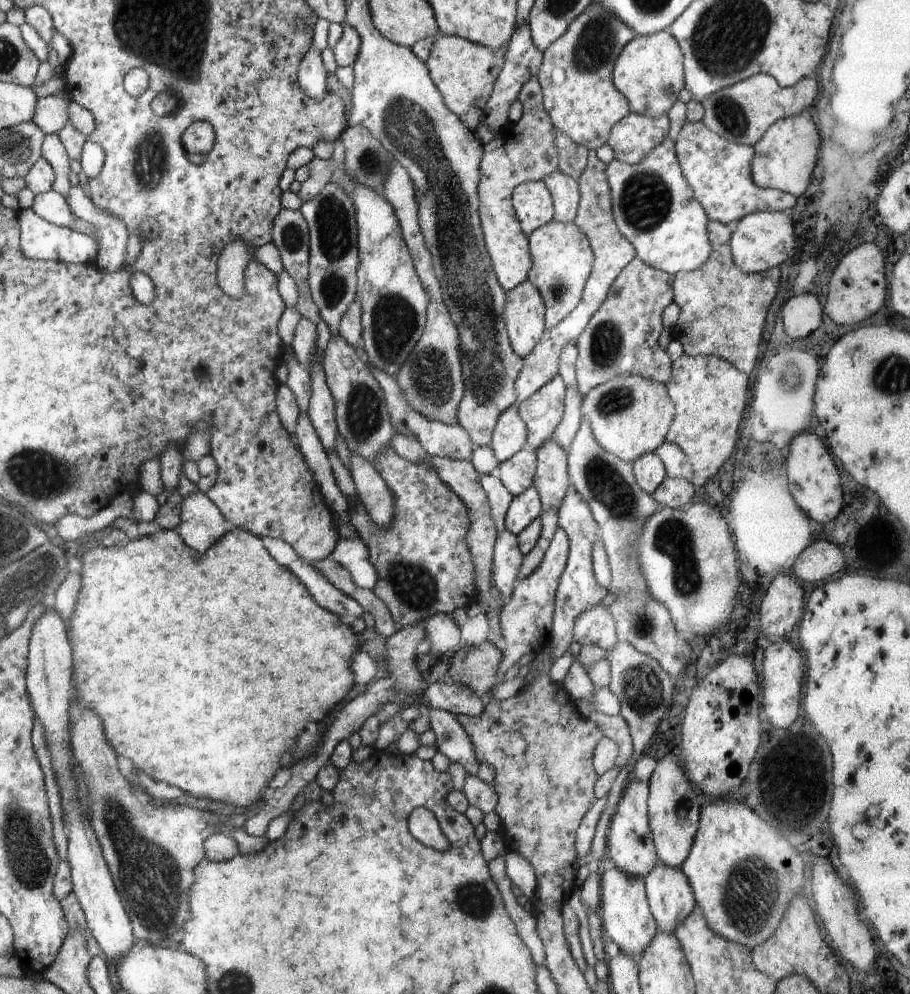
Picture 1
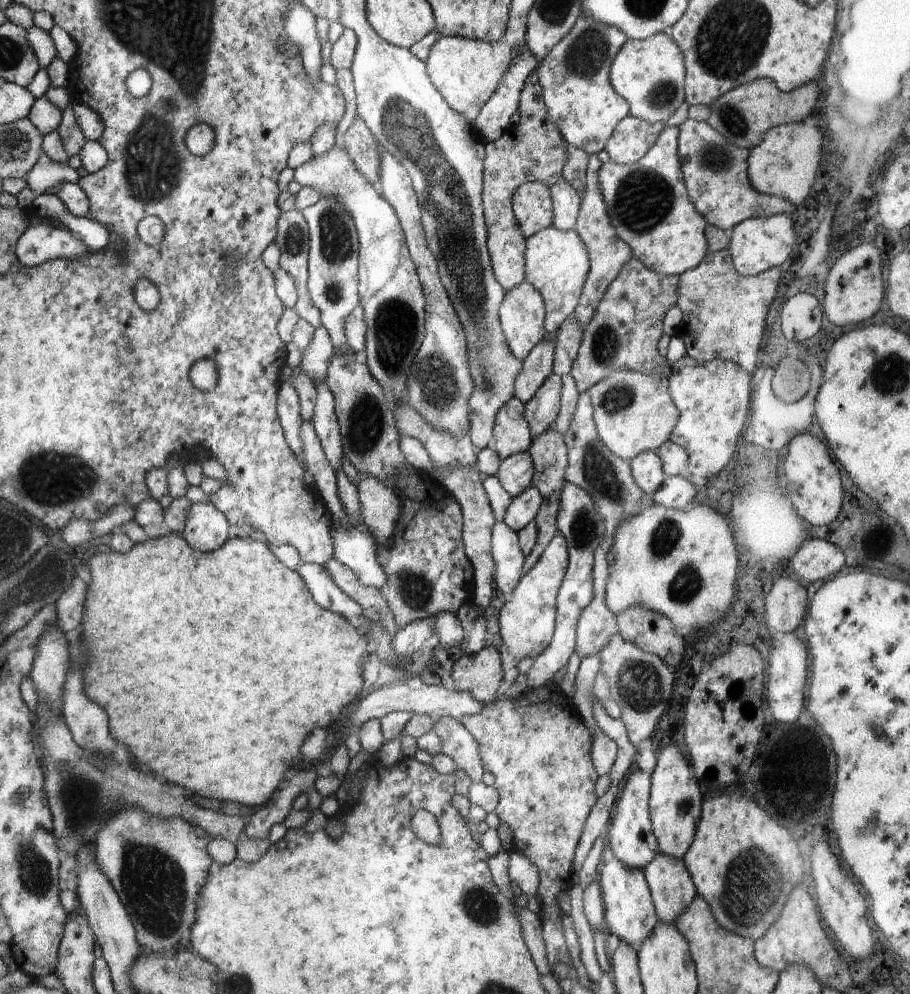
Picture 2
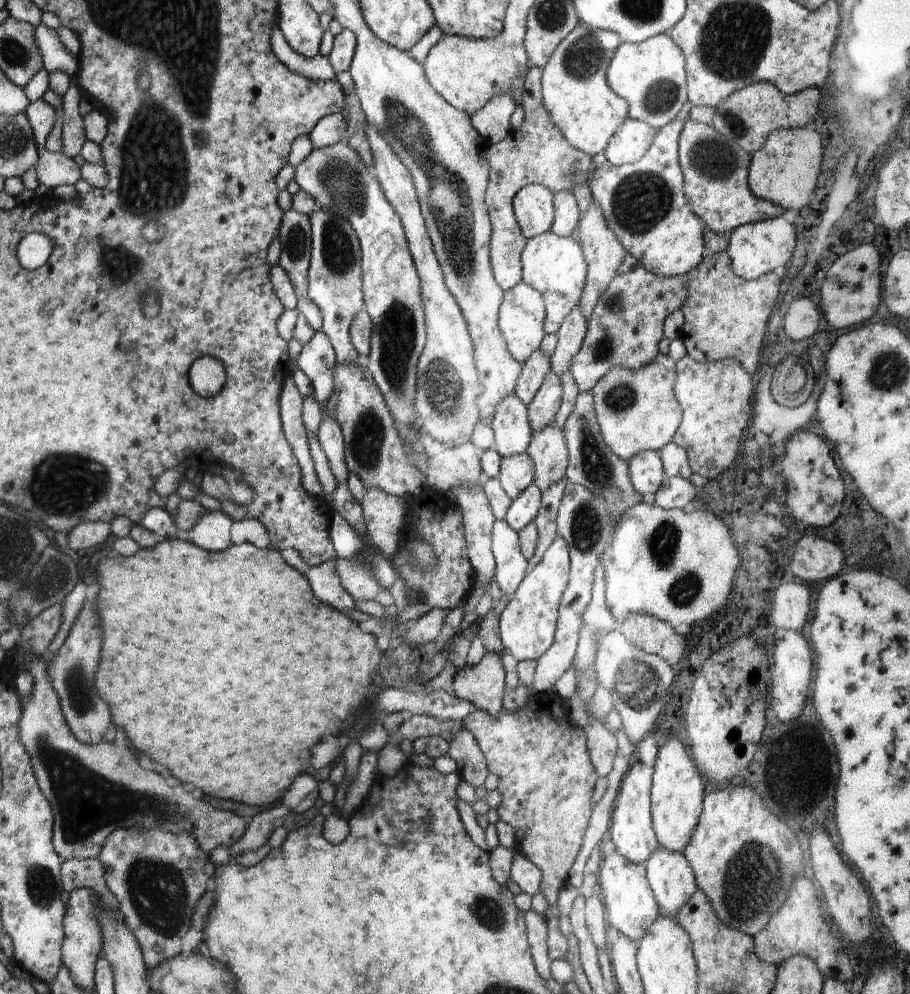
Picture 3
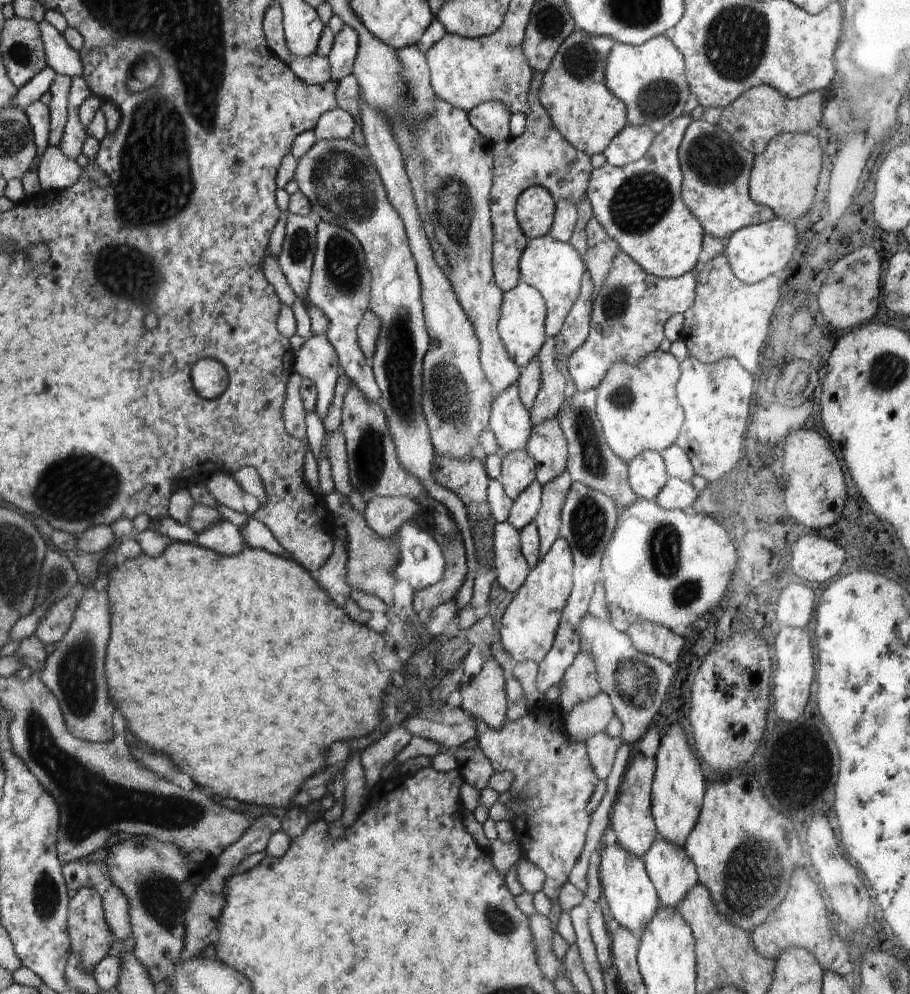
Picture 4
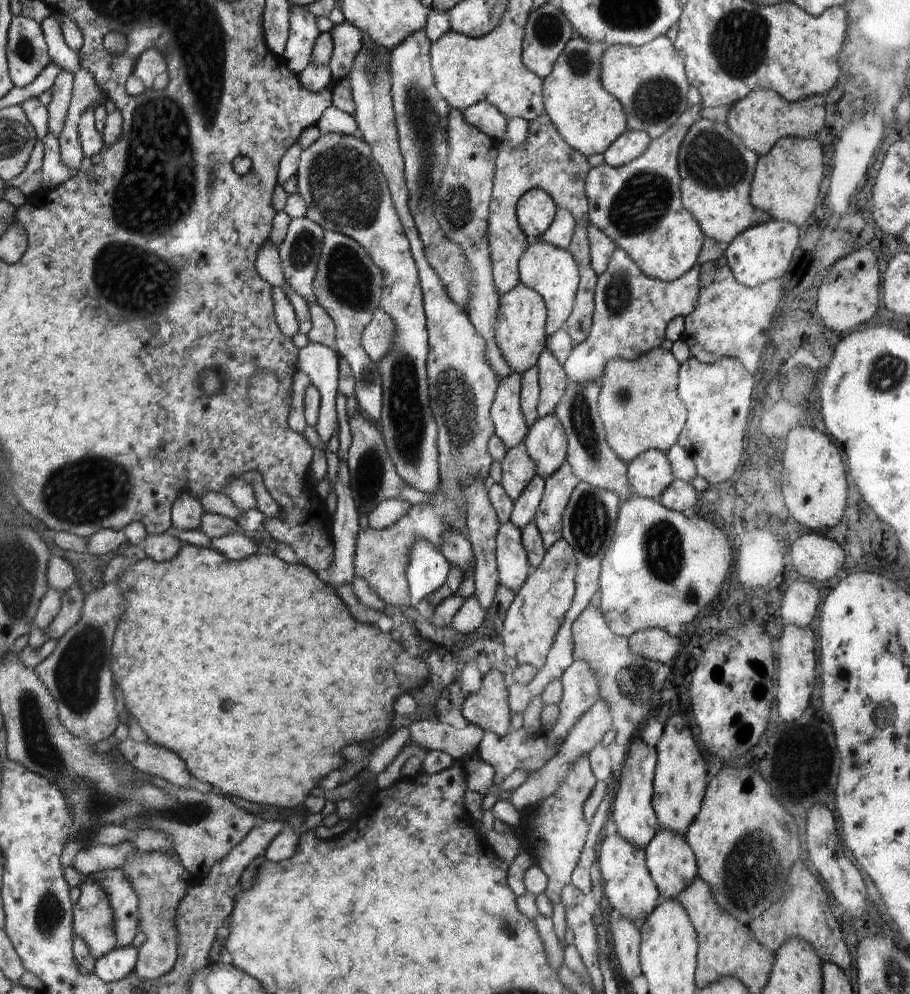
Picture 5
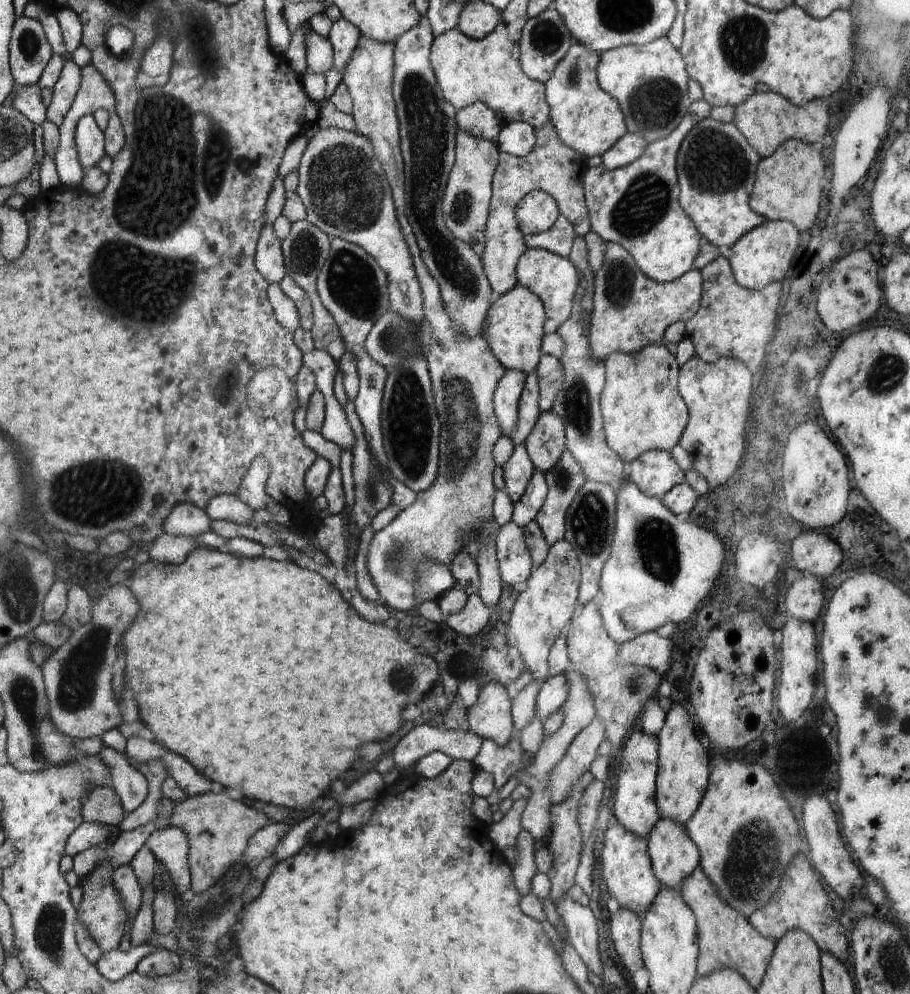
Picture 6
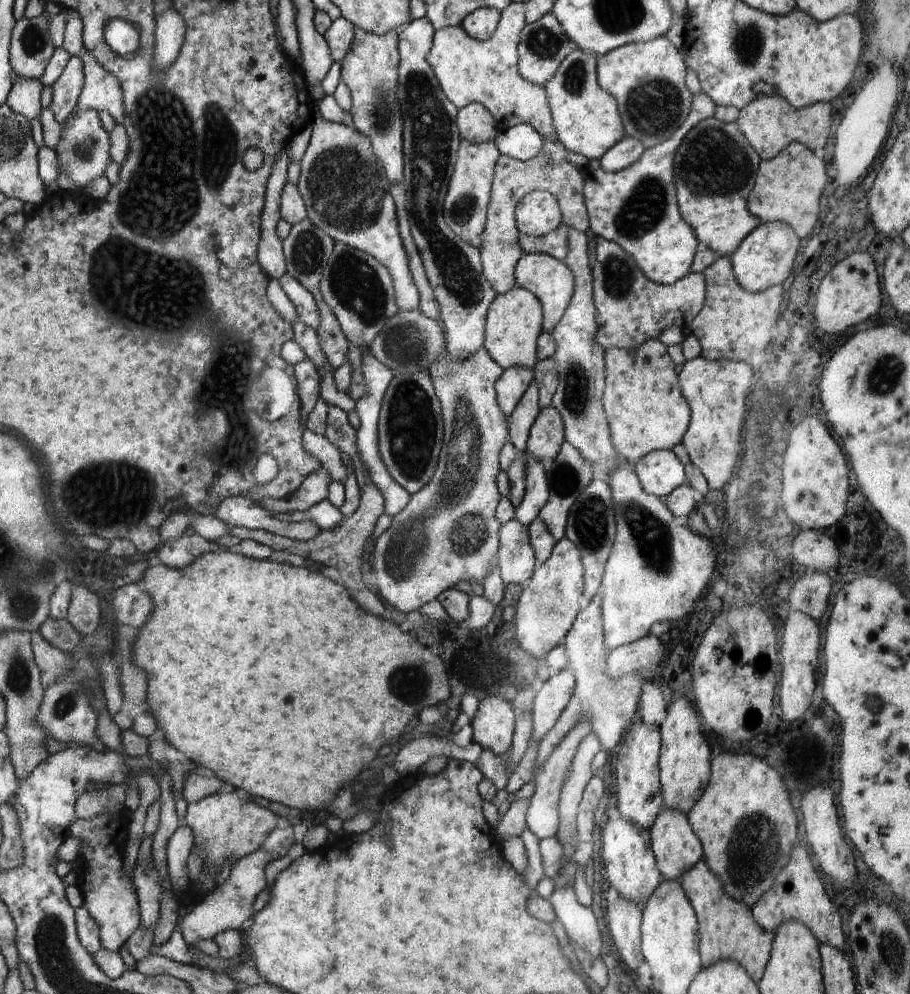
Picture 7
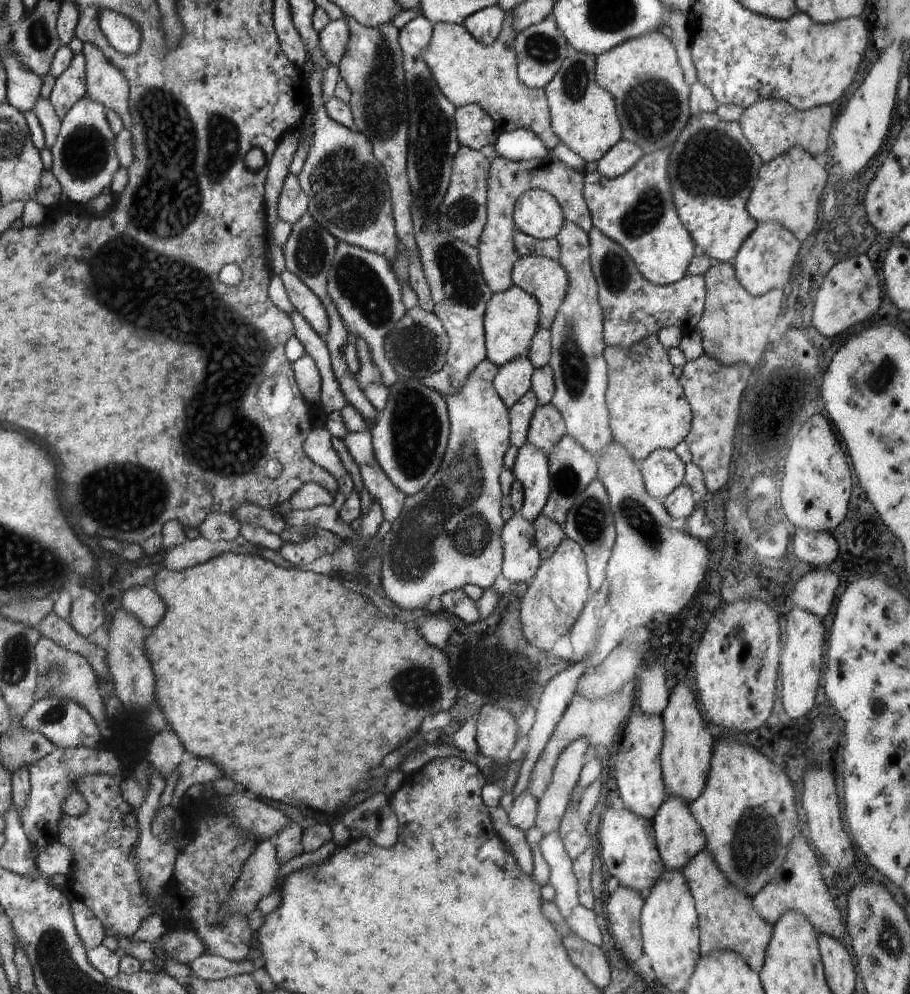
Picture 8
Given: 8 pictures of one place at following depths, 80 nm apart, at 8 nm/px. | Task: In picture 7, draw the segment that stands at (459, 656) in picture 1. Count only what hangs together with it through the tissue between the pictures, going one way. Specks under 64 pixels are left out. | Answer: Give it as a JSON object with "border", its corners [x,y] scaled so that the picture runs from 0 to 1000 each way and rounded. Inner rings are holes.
{"border":[[[545,699],[532,701],[519,724],[521,746],[554,761],[564,748],[566,724],[567,714],[556,703]]]}

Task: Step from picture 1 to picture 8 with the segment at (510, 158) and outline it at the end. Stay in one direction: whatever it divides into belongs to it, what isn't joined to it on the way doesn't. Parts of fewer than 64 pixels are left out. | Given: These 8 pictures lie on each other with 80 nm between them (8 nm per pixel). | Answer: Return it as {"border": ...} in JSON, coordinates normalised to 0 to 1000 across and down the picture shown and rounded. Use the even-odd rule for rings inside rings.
{"border":[[[607,150],[596,160],[587,162],[564,163],[556,159],[546,158],[538,167],[536,175],[535,223],[531,230],[527,243],[524,246],[527,269],[531,280],[541,294],[552,295],[564,288],[563,272],[570,262],[571,256],[565,246],[565,209],[571,197],[585,190],[601,192],[615,205],[621,223],[629,223],[644,234],[651,232],[649,216],[641,197],[643,175],[633,172],[614,161]]]}

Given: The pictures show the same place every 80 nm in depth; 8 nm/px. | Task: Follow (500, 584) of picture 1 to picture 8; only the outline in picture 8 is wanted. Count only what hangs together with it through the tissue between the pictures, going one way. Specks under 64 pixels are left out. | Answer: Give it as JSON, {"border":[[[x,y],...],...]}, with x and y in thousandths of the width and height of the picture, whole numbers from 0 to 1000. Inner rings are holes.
{"border":[[[571,517],[556,524],[551,534],[552,578],[562,588],[581,588],[595,567],[585,526]]]}

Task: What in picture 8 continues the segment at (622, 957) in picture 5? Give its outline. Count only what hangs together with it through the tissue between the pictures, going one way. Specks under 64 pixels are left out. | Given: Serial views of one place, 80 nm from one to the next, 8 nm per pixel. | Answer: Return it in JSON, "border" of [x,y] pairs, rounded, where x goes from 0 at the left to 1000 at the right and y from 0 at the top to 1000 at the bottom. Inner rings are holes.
{"border":[[[681,890],[669,902],[665,912],[669,936],[687,965],[697,972],[707,960],[703,924],[709,905],[699,895]]]}

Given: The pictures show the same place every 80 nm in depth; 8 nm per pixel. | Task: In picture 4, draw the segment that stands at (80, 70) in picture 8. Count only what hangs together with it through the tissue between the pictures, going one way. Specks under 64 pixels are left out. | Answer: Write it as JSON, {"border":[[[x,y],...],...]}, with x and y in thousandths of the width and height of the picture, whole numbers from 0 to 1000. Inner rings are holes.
{"border":[[[62,73],[54,92],[56,100],[53,105],[56,120],[54,127],[54,143],[64,147],[74,124],[75,96],[78,90],[78,78]]]}

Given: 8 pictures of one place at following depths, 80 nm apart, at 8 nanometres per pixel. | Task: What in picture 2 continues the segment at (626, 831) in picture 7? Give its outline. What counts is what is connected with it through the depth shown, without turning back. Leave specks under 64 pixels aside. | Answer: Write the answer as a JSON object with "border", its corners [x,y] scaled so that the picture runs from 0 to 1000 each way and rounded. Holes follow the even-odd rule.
{"border":[[[675,862],[670,867],[663,867],[657,876],[667,940],[675,939],[681,947],[700,954],[725,927],[707,874],[692,873]]]}

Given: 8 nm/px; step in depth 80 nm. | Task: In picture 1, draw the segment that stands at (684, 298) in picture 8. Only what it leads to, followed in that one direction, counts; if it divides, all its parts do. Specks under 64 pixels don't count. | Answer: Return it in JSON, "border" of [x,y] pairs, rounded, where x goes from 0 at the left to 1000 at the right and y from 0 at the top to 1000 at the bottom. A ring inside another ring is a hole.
{"border":[[[701,259],[684,271],[632,346],[633,389],[640,399],[654,388],[684,376],[703,377],[727,386],[736,382],[740,364],[723,347],[723,339],[729,331],[730,311],[740,305],[741,281],[742,277],[714,270]]]}

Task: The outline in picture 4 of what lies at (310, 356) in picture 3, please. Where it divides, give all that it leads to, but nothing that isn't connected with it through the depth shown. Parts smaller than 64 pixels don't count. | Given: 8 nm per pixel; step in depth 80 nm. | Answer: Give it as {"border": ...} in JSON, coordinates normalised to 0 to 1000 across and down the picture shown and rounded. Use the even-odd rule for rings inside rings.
{"border":[[[343,338],[324,355],[321,367],[325,375],[345,385],[348,392],[346,413],[355,424],[365,408],[368,388],[374,380],[373,358],[368,350],[358,338]]]}

